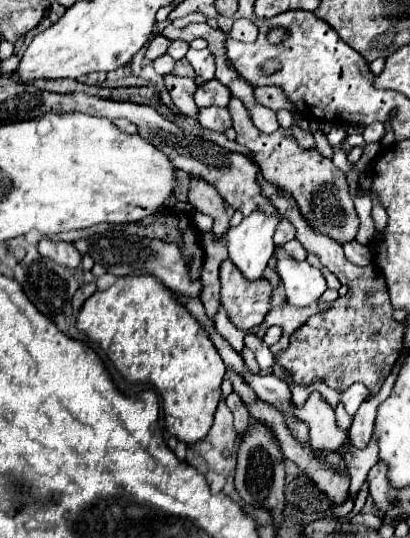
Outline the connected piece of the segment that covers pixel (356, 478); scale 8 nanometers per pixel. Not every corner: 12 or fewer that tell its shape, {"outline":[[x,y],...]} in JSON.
{"outline":[[374,434],[364,450],[344,454],[349,492],[358,495],[368,470],[378,462]]}

